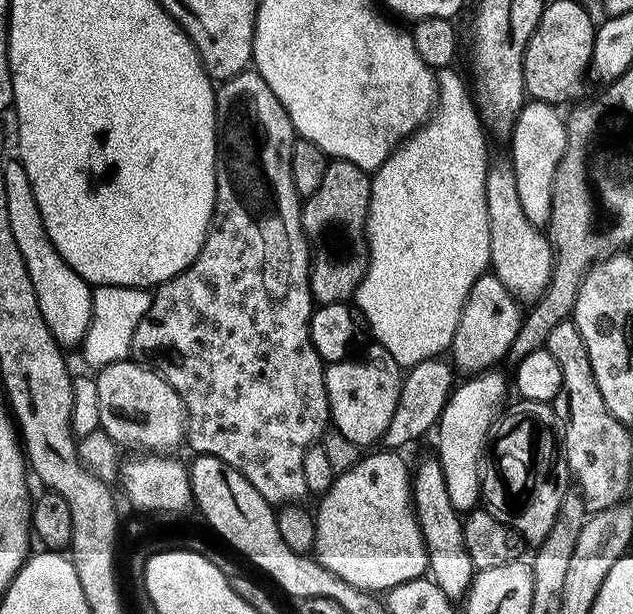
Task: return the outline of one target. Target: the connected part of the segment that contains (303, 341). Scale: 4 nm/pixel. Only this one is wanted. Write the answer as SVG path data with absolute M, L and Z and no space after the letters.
M246 68L234 78L224 79L216 87L217 95L217 191L213 205L213 219L209 221L209 231L203 240L199 256L183 272L160 283L152 291L152 302L147 312L139 320L130 342L131 354L136 361L158 372L163 380L175 390L185 406L184 441L193 449L194 455L210 454L238 470L253 485L255 492L263 496L274 507L297 504L301 497L309 494L307 480L303 480L303 456L308 446L314 445L330 425L329 401L325 387L326 363L321 361L315 344L311 344L309 321L315 309L313 293L309 291L309 260L311 251L309 240L301 223L302 195L295 188L291 176L291 148L295 141L295 131L287 108L271 92L267 80L256 69Z

